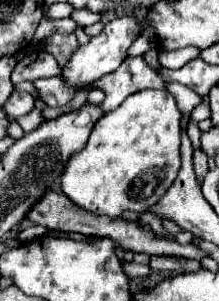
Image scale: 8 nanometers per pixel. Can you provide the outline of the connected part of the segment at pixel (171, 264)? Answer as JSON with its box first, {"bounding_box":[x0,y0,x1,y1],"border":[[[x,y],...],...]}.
{"bounding_box":[151,257,201,273],"border":[[[151,257],[151,269],[185,273],[185,271],[201,269],[201,261],[189,261],[189,259],[179,259],[179,257]]]}

